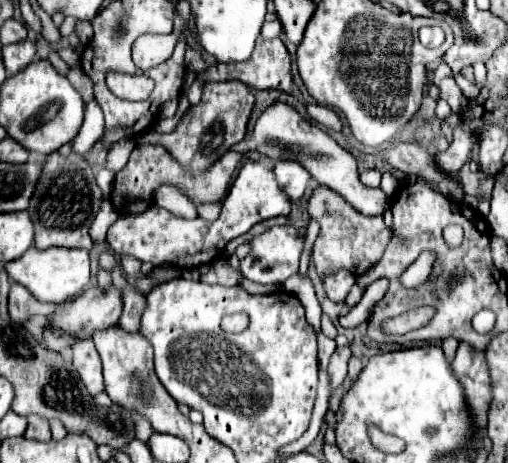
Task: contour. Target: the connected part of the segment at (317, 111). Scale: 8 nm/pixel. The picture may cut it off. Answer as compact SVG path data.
M309 104L306 106L306 111L314 122L336 132L342 131L343 124L334 110L319 104Z

